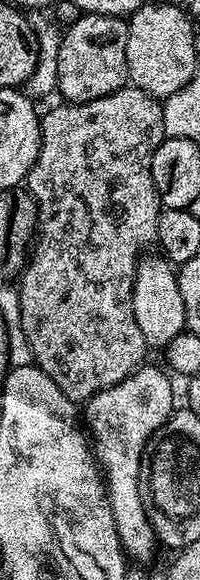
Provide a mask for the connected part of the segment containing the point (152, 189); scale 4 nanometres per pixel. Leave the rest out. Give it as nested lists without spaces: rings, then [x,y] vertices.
[[[123,87],[116,90],[112,95],[101,97],[100,103],[106,103],[106,105],[102,105],[98,109],[136,109],[136,121],[130,125],[130,135],[126,135],[128,133],[126,127],[120,127],[120,129],[104,131],[104,137],[106,137],[106,139],[102,139],[104,143],[98,143],[98,139],[94,143],[94,139],[92,139],[92,145],[114,145],[116,151],[124,153],[124,155],[120,155],[122,163],[116,163],[118,167],[112,169],[112,171],[110,169],[108,171],[96,171],[96,173],[100,173],[100,179],[94,181],[92,189],[70,189],[68,191],[68,189],[62,189],[60,183],[56,187],[56,181],[52,179],[50,163],[46,163],[46,159],[40,163],[42,156],[38,153],[36,155],[36,163],[32,163],[32,167],[28,171],[24,182],[24,188],[32,195],[32,199],[38,205],[38,227],[32,242],[32,248],[28,253],[26,267],[22,270],[16,281],[16,288],[20,295],[20,323],[22,324],[24,335],[28,339],[28,347],[32,347],[34,364],[44,371],[44,375],[48,375],[48,379],[52,379],[52,383],[56,383],[56,387],[60,387],[60,391],[64,391],[64,395],[68,400],[75,403],[85,403],[89,401],[92,395],[96,395],[100,391],[120,383],[128,374],[133,373],[135,369],[139,368],[147,360],[146,352],[148,352],[148,346],[144,335],[140,335],[140,327],[136,327],[136,315],[132,311],[132,287],[134,286],[134,276],[138,270],[139,260],[144,253],[142,248],[149,241],[150,244],[157,242],[158,216],[163,211],[162,204],[158,198],[158,192],[156,191],[156,183],[152,183],[152,155],[156,151],[156,147],[160,147],[160,143],[166,137],[162,101],[139,89]]]

